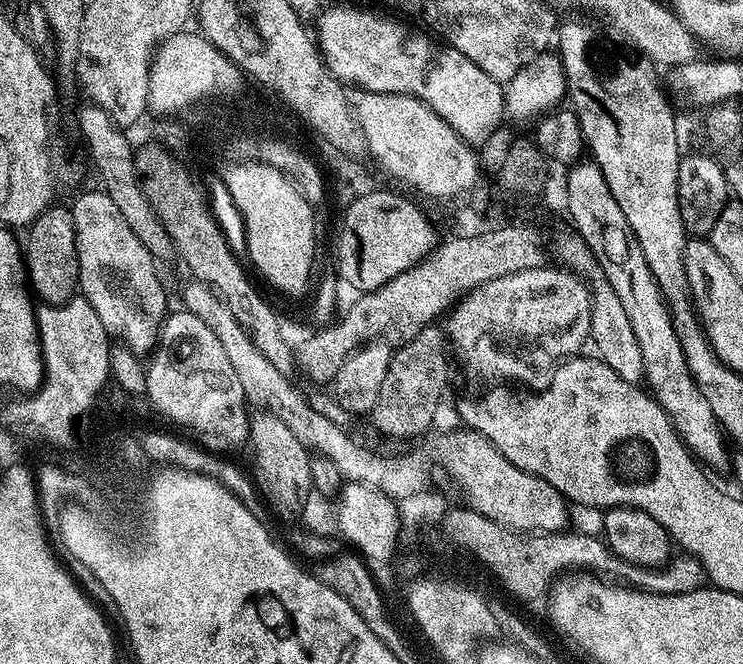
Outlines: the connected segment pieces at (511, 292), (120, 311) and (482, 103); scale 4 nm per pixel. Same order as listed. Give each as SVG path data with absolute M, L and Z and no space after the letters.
M545 266L543 268L535 268L534 270L518 270L514 274L506 274L502 278L494 278L490 282L486 282L482 286L472 289L463 300L459 301L451 309L449 324L446 324L447 338L451 341L450 348L458 359L464 363L464 368L472 376L477 376L480 380L504 380L500 382L512 382L508 380L517 380L517 385L523 386L528 390L539 390L544 388L552 381L553 371L560 367L565 358L571 358L581 351L583 344L589 343L592 334L592 318L591 310L593 308L592 293L589 285L579 276L563 267L551 268Z
M103 190L84 192L70 204L76 231L77 260L80 267L79 291L94 306L102 326L106 326L109 337L124 344L131 352L137 354L151 353L160 338L160 328L164 325L165 316L169 315L168 296L160 285L160 276L156 273L157 261L148 253L146 246L138 242L138 234L130 230L126 218L122 218L122 210L114 206L114 198L110 198Z
M328 6L319 13L320 25L315 35L328 73L345 86L353 84L356 88L365 88L363 91L368 94L385 92L418 98L467 144L479 146L486 143L506 120L501 81L478 70L466 54L458 54L458 50L449 44L391 15L376 12Z

